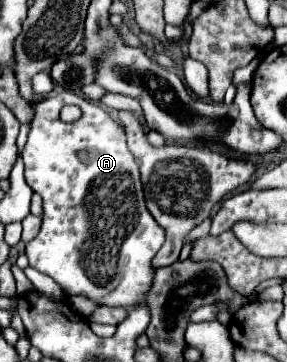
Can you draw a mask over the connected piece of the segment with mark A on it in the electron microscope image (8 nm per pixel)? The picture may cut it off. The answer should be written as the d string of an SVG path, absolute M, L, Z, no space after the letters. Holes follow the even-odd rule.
M61 90L35 104L35 118L21 158L25 162L25 180L43 198L45 210L39 234L27 244L29 266L51 276L67 296L85 296L109 308L135 308L145 304L145 294L155 274L151 260L165 242L165 230L145 206L139 166L127 148L123 126L95 102L77 96L73 90ZM65 104L79 106L83 116L73 124L61 122L59 110Z

